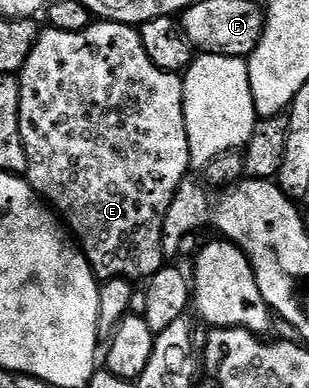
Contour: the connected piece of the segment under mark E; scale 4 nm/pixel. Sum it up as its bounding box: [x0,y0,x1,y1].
[18,20,191,280]

